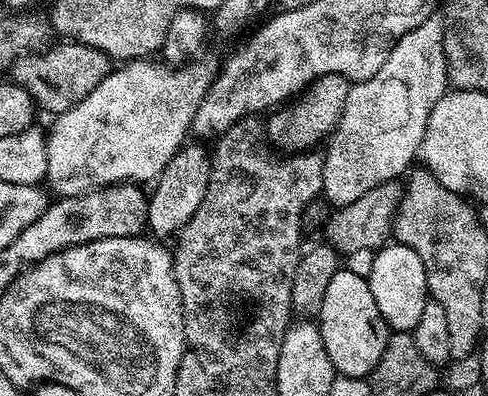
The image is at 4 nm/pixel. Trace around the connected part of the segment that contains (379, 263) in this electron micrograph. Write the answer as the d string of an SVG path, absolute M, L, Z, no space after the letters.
M400 244L389 245L382 245L374 253L371 276L368 278L371 296L375 296L375 304L390 331L412 332L419 323L425 302L430 299L427 272L423 272L423 260L419 260L411 248Z

